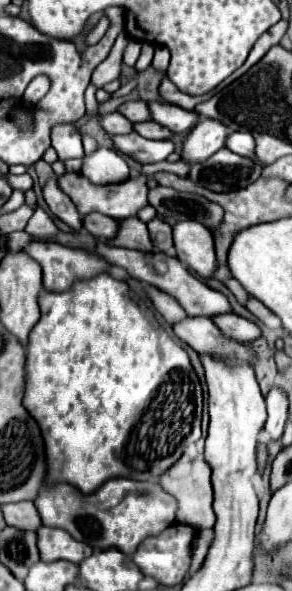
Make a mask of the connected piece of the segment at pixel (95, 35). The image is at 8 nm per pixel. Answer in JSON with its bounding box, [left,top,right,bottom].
[87,16,109,44]

